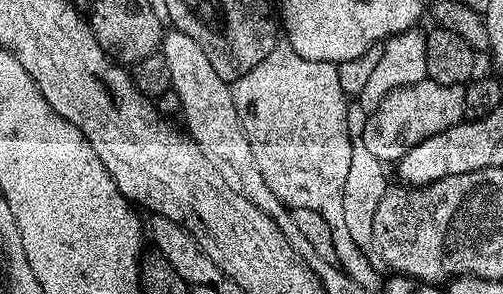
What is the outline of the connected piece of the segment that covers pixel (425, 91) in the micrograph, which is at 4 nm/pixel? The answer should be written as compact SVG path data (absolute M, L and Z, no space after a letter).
M433 80L418 81L412 85L397 87L389 95L383 97L383 101L375 108L375 112L367 114L367 122L363 131L365 148L376 157L379 162L398 163L409 150L417 147L425 139L445 131L451 125L458 125L464 120L463 116L463 86L442 85Z

